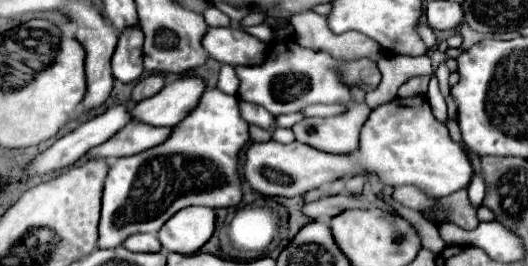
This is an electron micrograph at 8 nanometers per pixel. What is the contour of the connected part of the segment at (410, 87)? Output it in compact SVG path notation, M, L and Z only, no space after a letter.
M414 76L398 88L398 96L424 96L428 92L428 82L430 76Z

